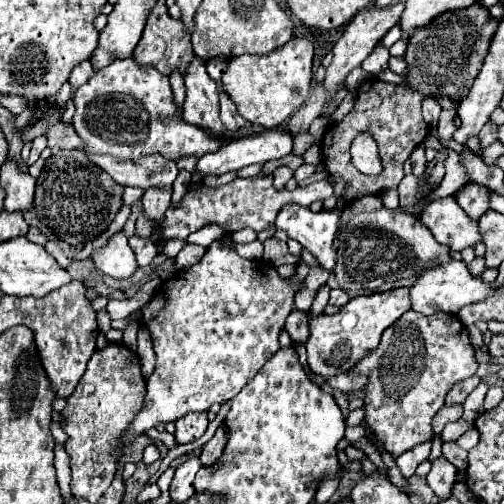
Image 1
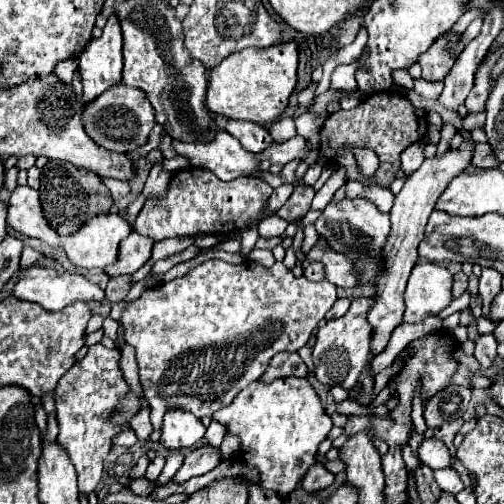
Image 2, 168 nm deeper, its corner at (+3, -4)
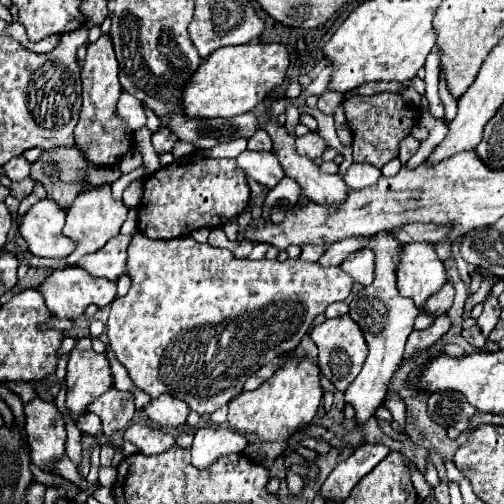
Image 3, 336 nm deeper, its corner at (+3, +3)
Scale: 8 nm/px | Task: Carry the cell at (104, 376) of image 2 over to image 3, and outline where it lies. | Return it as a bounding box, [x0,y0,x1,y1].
[65,338,113,420]

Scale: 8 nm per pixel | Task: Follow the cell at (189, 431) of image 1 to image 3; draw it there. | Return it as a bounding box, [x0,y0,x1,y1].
[145,394,189,428]

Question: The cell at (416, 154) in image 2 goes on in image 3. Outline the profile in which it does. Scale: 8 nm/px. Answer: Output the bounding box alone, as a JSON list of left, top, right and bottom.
[399,136,419,164]

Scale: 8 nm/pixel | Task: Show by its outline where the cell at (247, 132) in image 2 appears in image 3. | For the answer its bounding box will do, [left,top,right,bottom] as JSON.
[247,130,273,152]

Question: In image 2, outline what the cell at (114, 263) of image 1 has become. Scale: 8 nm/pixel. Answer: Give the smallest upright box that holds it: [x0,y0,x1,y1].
[63,215,131,269]

